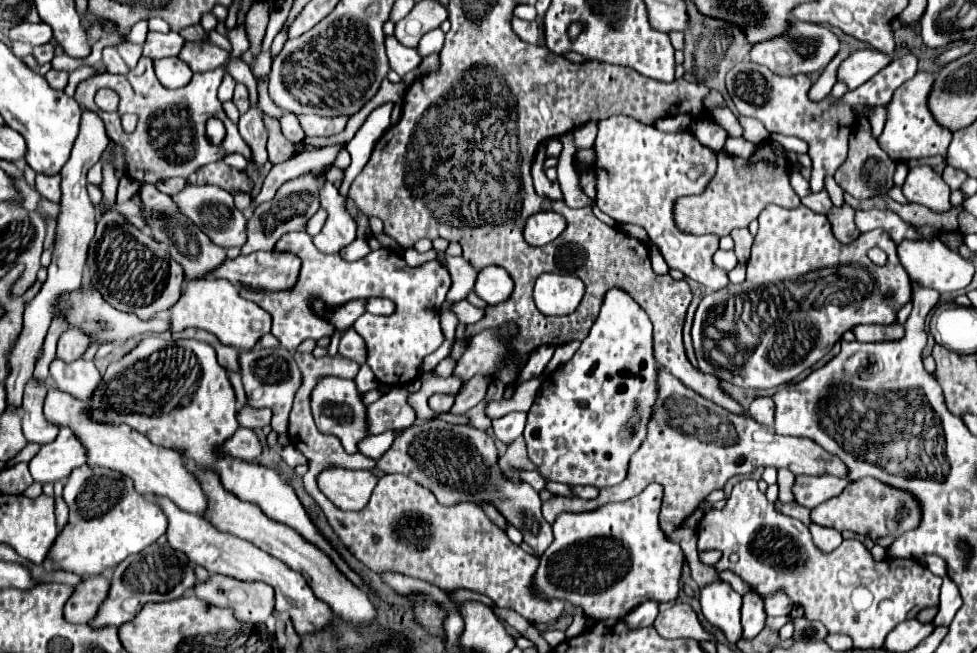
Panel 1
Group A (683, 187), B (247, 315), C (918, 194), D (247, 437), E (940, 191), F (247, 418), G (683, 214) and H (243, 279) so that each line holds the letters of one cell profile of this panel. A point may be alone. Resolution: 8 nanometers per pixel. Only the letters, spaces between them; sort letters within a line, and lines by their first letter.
A
B
C E
D
F
G
H

